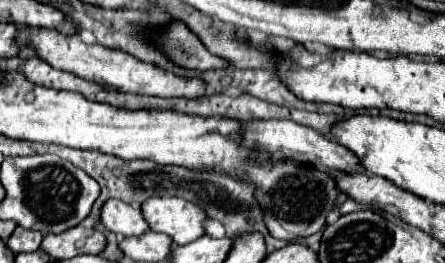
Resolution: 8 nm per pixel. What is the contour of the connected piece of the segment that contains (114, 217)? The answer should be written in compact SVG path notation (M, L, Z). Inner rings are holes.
M108 199L102 207L102 223L112 233L124 233L126 237L142 235L146 233L148 221L144 219L140 209L134 209L132 205L120 201L120 199Z

